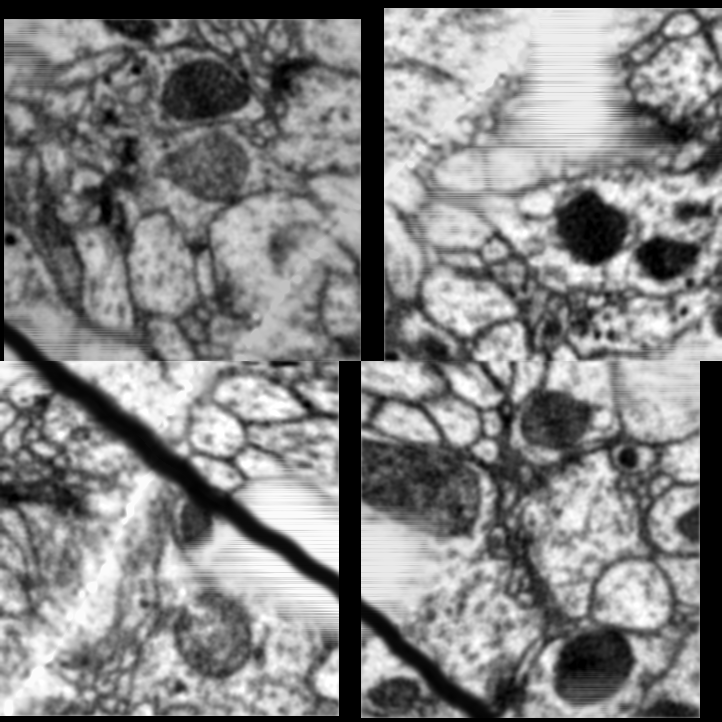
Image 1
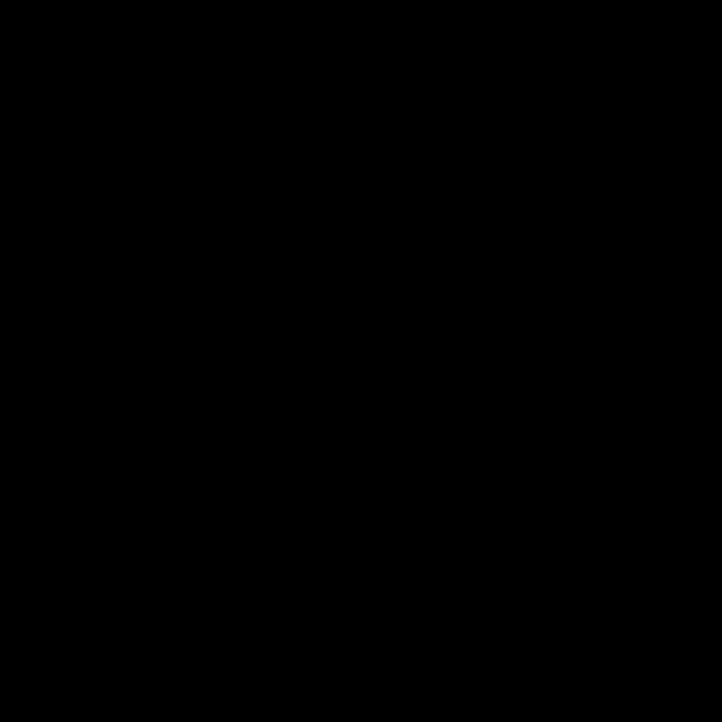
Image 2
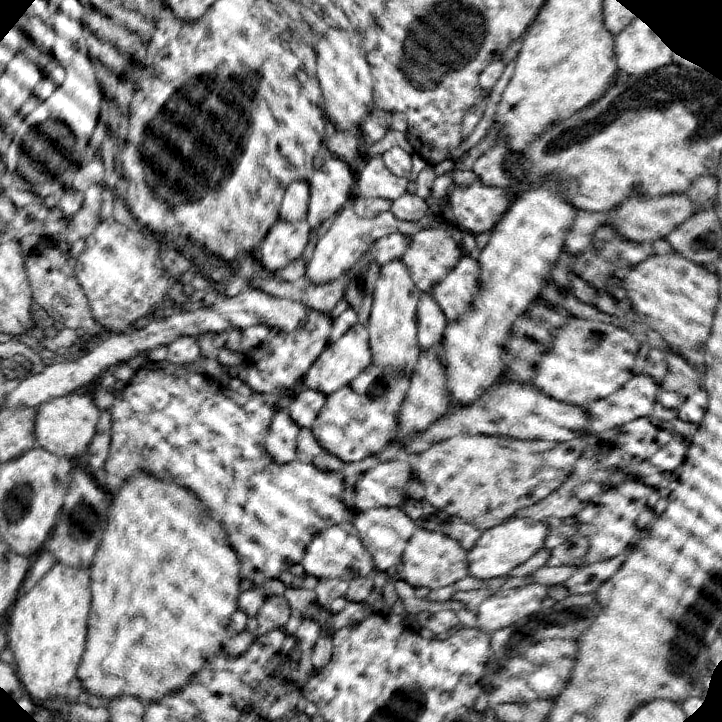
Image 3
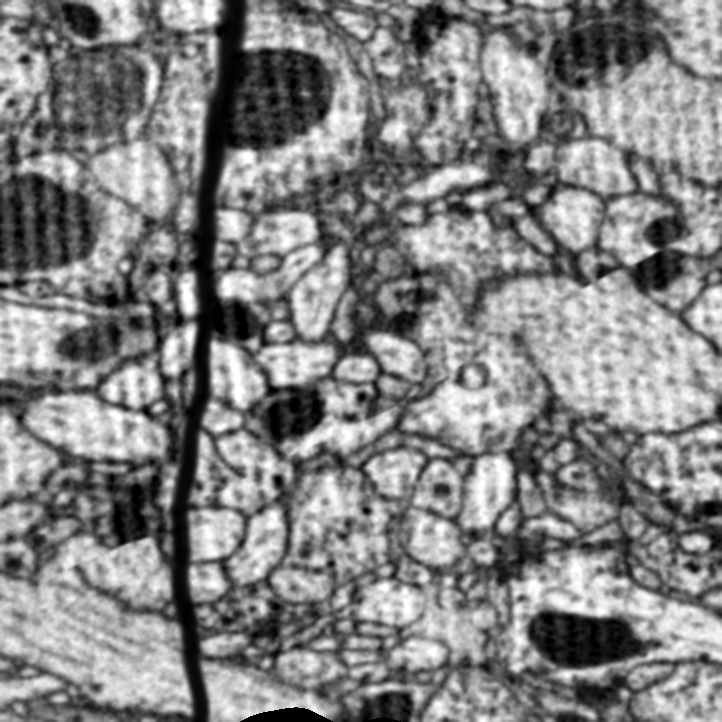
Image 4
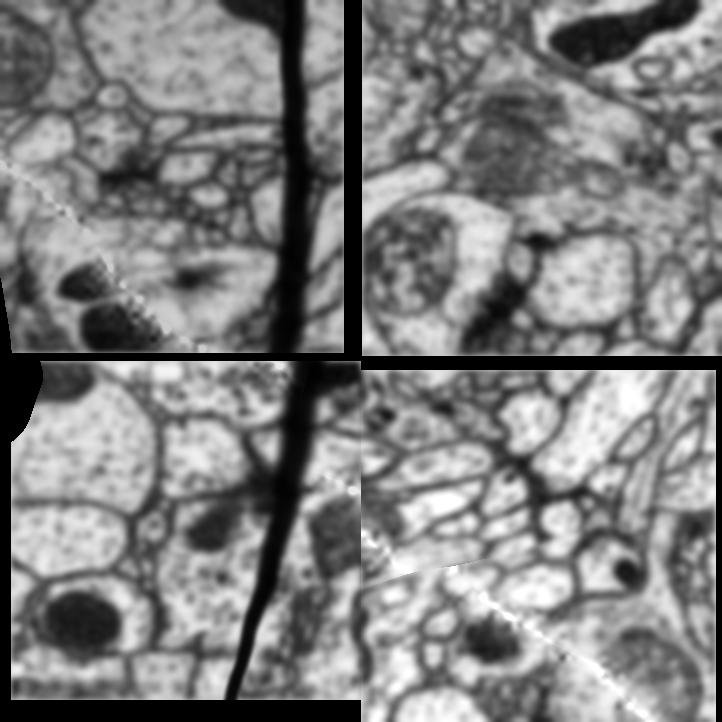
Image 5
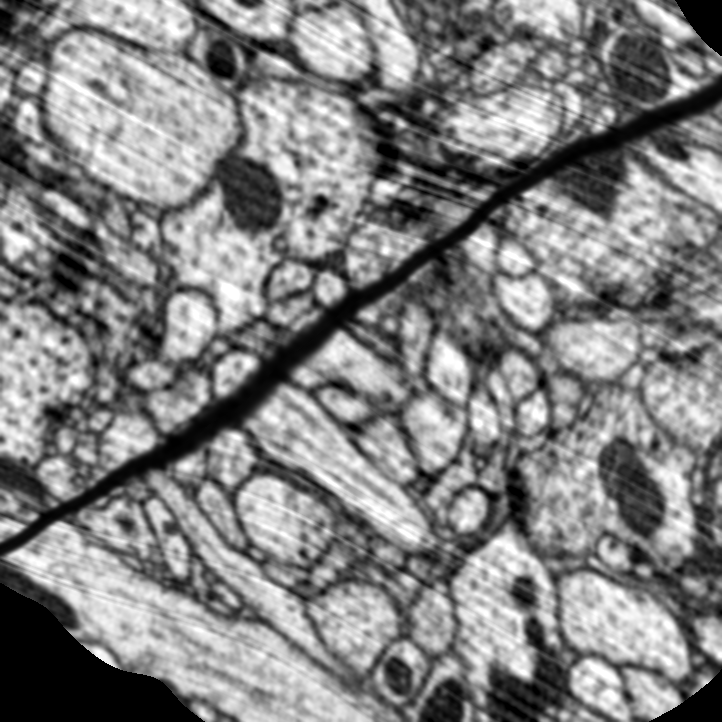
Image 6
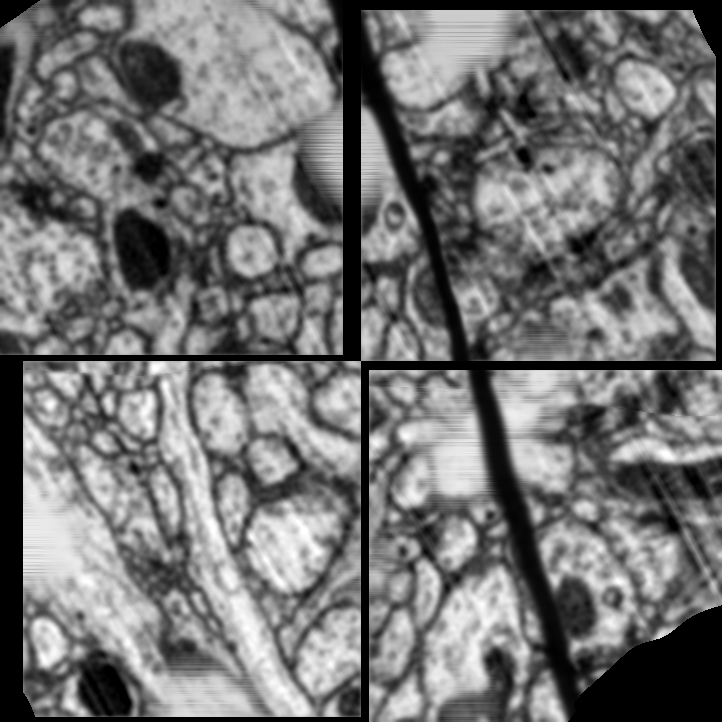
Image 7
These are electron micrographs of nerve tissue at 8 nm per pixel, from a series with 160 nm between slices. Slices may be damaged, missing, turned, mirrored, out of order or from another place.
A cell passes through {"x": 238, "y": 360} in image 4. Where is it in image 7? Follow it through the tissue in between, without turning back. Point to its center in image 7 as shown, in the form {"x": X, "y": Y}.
{"x": 351, "y": 403}

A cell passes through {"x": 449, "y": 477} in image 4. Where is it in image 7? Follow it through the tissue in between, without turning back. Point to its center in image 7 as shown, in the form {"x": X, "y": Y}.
{"x": 201, "y": 341}

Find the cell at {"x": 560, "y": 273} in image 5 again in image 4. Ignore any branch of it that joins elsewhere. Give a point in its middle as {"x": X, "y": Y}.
{"x": 123, "y": 558}

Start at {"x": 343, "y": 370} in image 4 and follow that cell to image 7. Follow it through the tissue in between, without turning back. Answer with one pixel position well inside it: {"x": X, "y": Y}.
{"x": 387, "y": 293}

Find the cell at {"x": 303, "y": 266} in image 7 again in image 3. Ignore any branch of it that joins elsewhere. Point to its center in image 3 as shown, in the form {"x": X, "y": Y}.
{"x": 281, "y": 441}

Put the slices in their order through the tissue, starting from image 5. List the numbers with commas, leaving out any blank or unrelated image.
5, 1, 7, 6, 3, 4

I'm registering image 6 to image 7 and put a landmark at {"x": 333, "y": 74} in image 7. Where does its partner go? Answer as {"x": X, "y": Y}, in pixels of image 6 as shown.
{"x": 215, "y": 85}

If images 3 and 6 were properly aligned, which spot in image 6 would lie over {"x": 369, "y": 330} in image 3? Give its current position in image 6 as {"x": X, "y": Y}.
{"x": 357, "y": 337}

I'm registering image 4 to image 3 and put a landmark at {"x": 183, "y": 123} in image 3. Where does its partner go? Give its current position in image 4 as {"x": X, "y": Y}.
{"x": 270, "y": 74}

